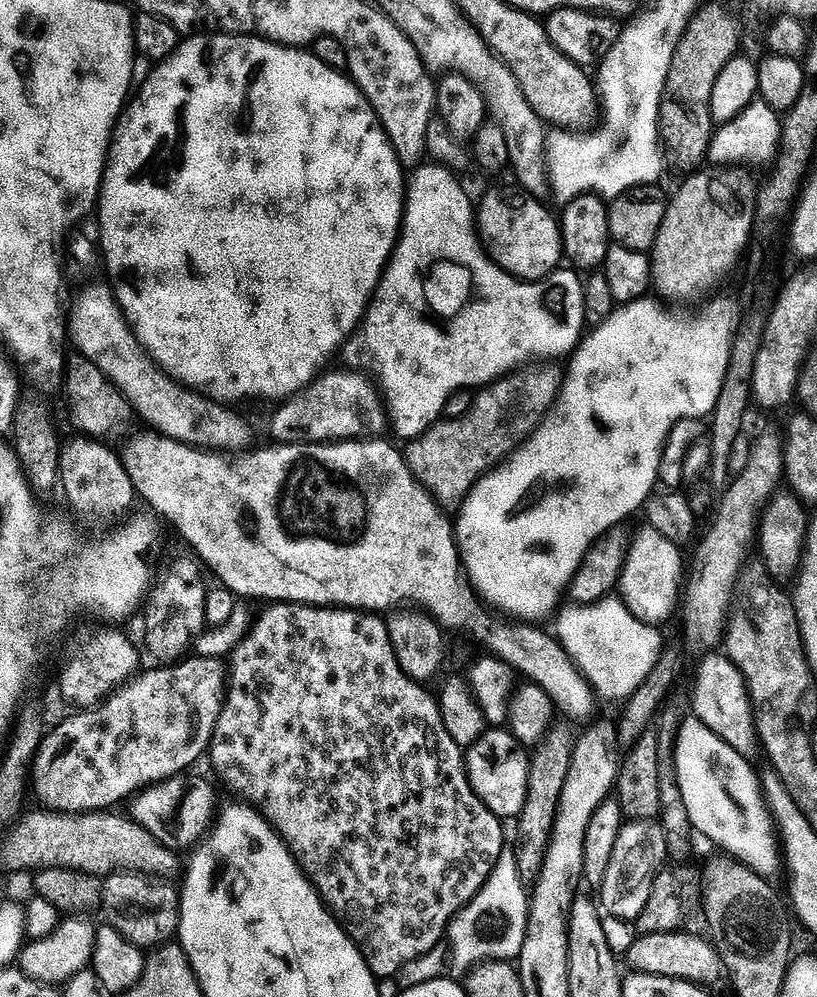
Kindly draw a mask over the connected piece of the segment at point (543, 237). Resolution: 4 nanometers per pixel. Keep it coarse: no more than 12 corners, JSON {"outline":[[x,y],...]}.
{"outline":[[516,188],[474,212],[481,245],[525,282],[561,267],[560,222]]}

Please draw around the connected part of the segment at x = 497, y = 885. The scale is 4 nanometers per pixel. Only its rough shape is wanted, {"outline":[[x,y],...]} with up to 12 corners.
{"outline":[[496,866],[437,945],[433,979],[475,960],[519,959],[530,896],[513,867]]}

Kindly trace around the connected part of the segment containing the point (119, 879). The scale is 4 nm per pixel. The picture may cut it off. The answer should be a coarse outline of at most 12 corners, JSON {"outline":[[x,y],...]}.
{"outline":[[114,872],[103,881],[107,927],[142,950],[180,931],[171,879]]}

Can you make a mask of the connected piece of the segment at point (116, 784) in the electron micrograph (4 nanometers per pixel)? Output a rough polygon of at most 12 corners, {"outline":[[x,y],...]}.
{"outline":[[219,659],[129,679],[51,729],[41,805],[112,810],[209,751]]}

